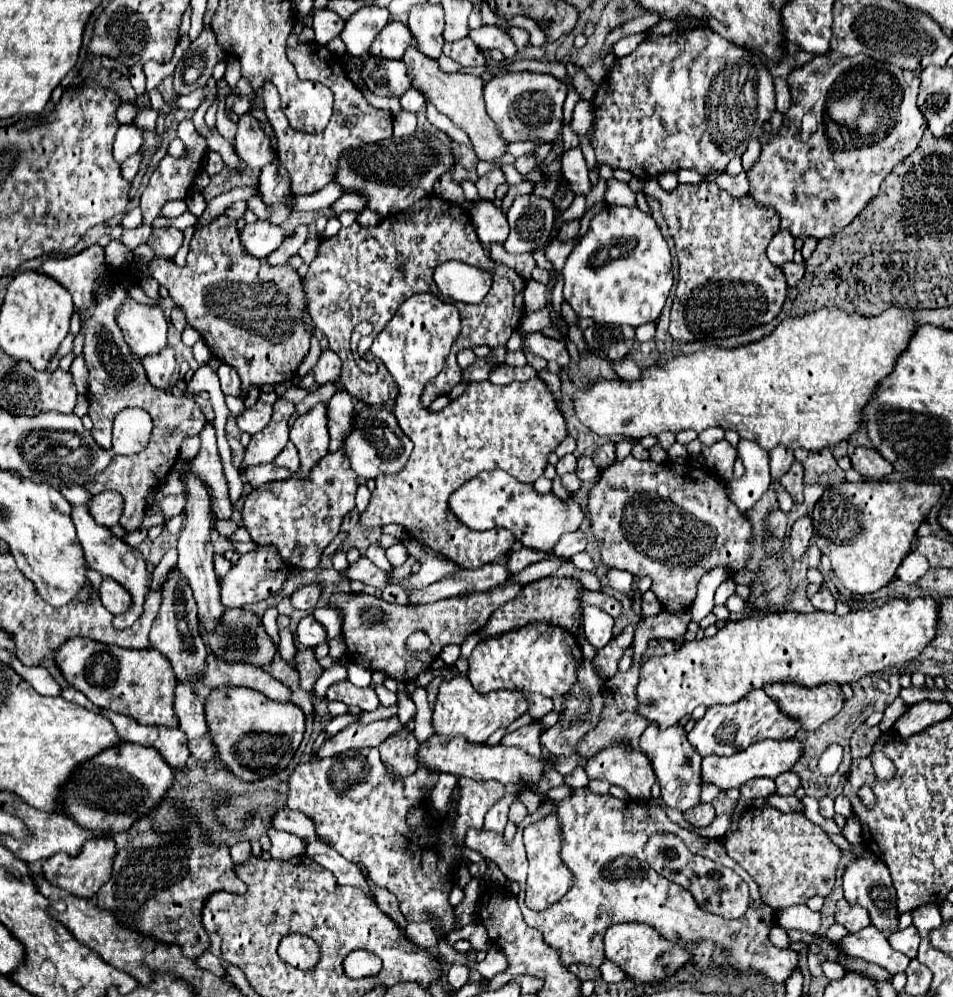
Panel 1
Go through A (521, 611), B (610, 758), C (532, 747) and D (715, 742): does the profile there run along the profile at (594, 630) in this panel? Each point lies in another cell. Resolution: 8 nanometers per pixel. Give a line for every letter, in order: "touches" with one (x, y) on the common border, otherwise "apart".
A: touches (579, 617)
B: apart
C: apart
D: apart

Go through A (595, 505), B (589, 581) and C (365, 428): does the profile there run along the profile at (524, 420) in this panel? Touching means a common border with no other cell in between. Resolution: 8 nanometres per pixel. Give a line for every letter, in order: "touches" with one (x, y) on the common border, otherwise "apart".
A: apart
B: apart
C: touches (408, 438)

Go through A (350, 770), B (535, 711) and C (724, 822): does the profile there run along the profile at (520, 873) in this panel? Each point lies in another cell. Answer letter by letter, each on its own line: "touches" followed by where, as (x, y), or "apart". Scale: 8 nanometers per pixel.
A: touches (466, 833)
B: apart
C: touches (707, 838)

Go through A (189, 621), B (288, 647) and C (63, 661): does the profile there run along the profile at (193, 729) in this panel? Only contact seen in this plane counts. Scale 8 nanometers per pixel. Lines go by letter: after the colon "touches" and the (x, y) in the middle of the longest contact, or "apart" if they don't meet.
A: touches (188, 684)
B: apart
C: touches (173, 706)

